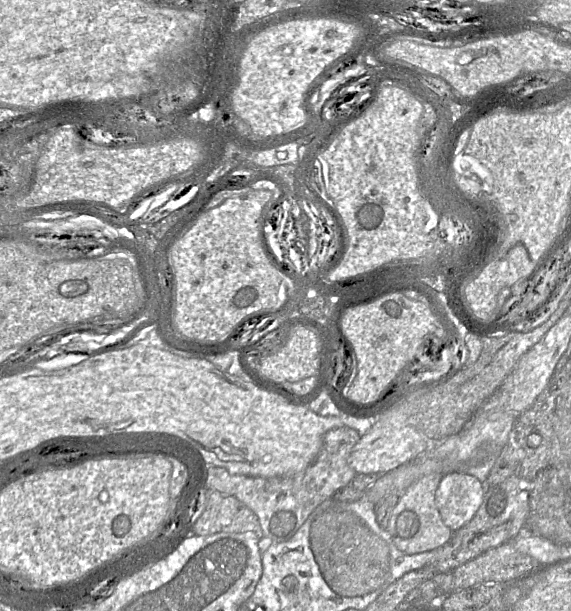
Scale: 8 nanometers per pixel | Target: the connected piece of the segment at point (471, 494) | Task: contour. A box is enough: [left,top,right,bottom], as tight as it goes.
[435,472,486,532]

